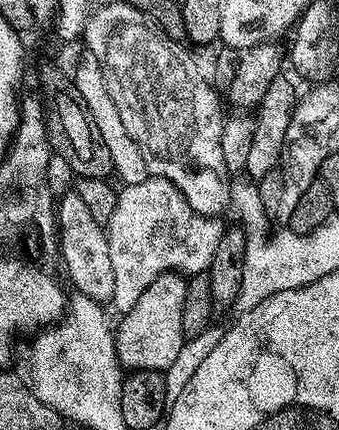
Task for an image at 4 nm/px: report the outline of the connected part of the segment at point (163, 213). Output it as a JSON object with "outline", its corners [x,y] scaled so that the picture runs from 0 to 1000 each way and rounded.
{"outline":[[[440,407],[419,426],[366,433],[348,451],[345,481],[324,505],[313,544],[336,649],[327,709],[348,721],[348,730],[360,733],[392,719],[395,707],[416,695],[419,679],[463,649],[466,640],[525,630],[546,640],[572,640],[619,628],[661,526],[637,507],[614,507],[569,493],[555,467],[510,435],[504,421],[481,412]]]}

